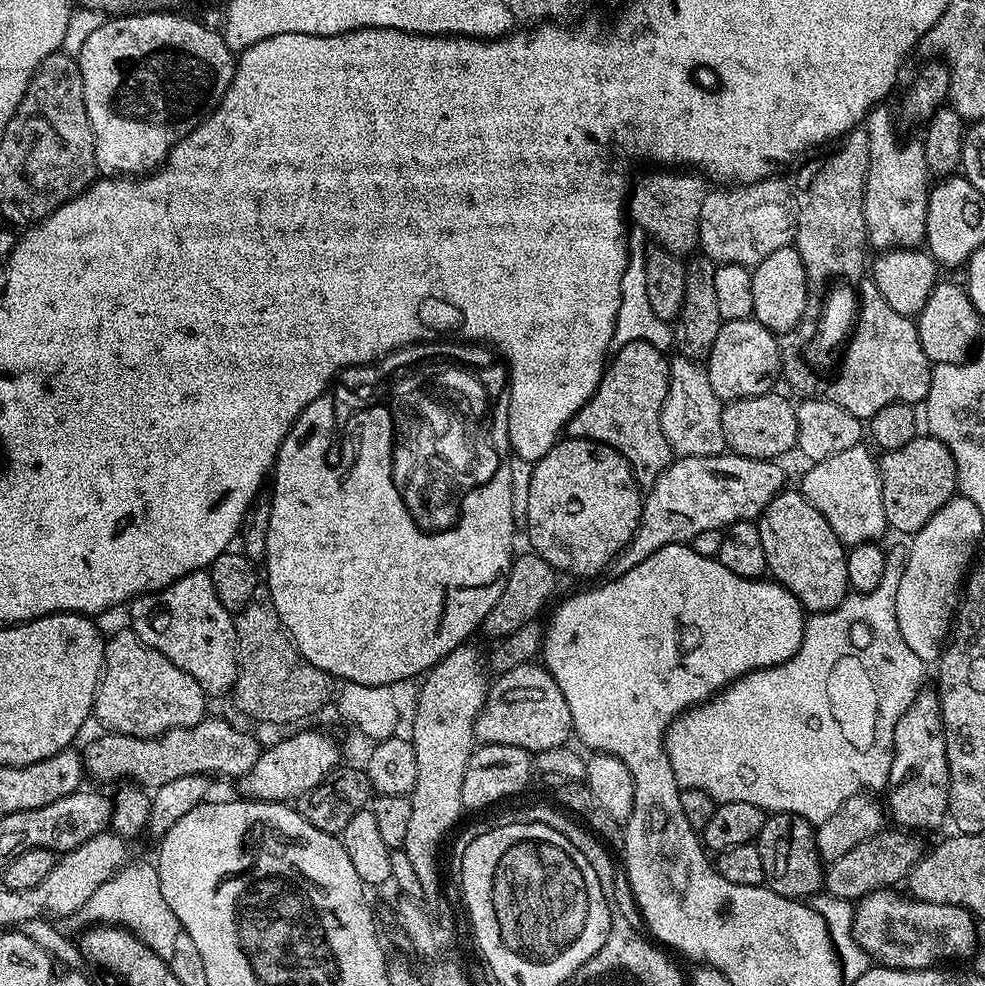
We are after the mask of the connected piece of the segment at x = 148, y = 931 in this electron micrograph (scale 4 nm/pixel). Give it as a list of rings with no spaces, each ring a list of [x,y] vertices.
[[[129,862],[115,872],[90,898],[80,907],[78,919],[84,926],[115,926],[132,932],[158,958],[170,961],[174,956],[174,945],[177,943],[178,934],[182,931],[178,918],[174,918],[174,910],[166,898],[162,898],[162,882],[158,882],[158,870],[155,863],[135,864]]]

